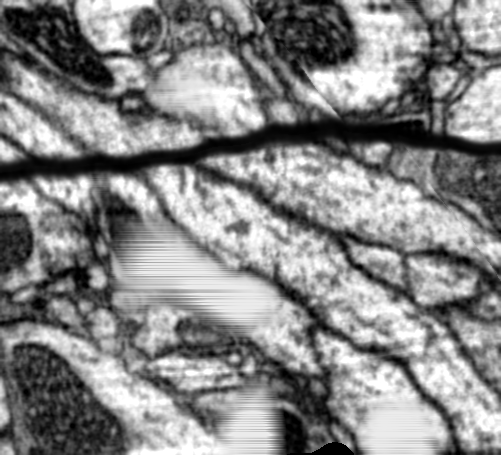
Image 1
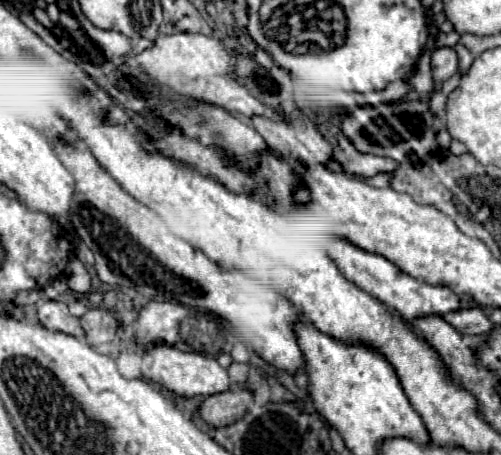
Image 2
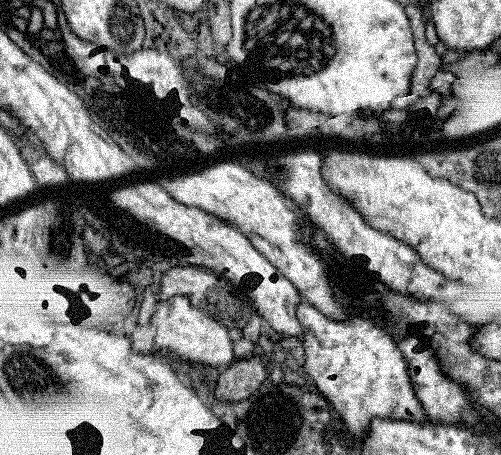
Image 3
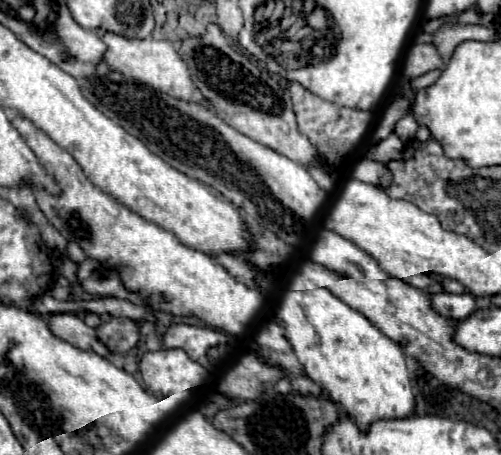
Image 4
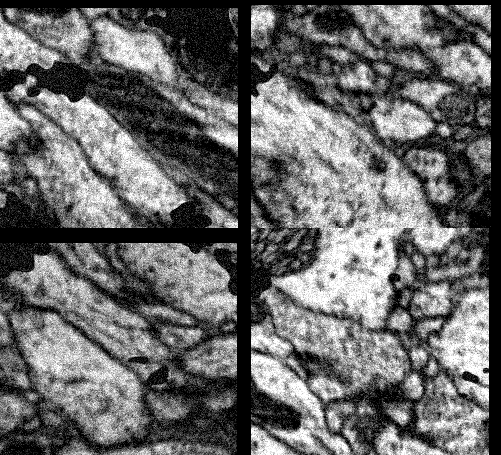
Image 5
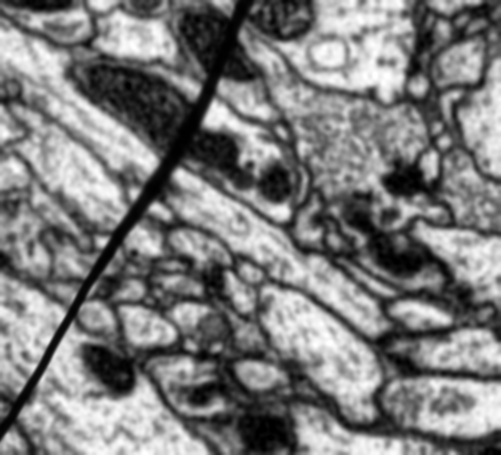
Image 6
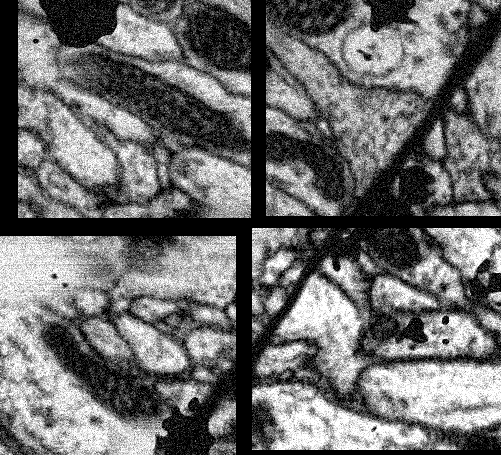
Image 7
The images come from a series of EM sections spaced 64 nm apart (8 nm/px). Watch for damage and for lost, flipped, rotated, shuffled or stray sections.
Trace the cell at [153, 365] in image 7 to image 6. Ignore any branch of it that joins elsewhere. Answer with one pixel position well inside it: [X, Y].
[145, 328]

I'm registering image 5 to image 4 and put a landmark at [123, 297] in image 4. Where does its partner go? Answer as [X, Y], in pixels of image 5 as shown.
[349, 46]

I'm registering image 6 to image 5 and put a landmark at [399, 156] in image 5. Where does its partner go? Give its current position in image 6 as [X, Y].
[142, 369]

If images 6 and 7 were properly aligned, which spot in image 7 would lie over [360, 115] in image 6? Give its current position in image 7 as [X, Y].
[398, 111]

